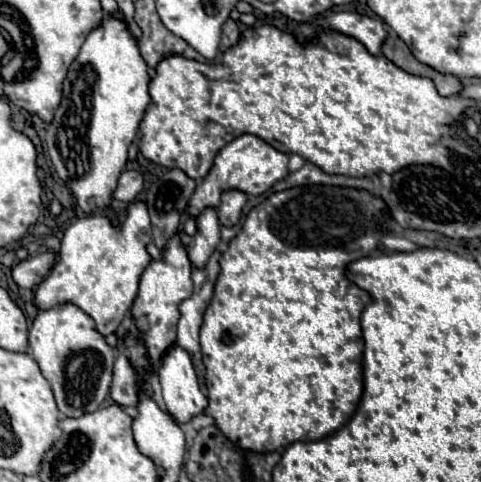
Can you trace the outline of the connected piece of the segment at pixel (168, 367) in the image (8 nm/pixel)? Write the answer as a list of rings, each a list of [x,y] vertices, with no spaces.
[[[172,345],[164,353],[160,363],[162,367],[158,369],[158,377],[162,383],[168,413],[178,423],[184,423],[190,417],[202,413],[208,399],[200,391],[198,375],[194,371],[188,351],[184,351],[180,345]]]

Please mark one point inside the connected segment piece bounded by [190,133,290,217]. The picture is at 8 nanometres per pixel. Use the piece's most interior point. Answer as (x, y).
(249, 164)

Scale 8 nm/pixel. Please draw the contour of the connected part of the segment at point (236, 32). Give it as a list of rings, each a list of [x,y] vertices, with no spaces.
[[[228,19],[228,21],[222,25],[222,53],[224,53],[228,47],[232,47],[234,43],[238,43],[238,39],[240,39],[240,29],[238,29],[238,25],[236,25],[232,19]]]

